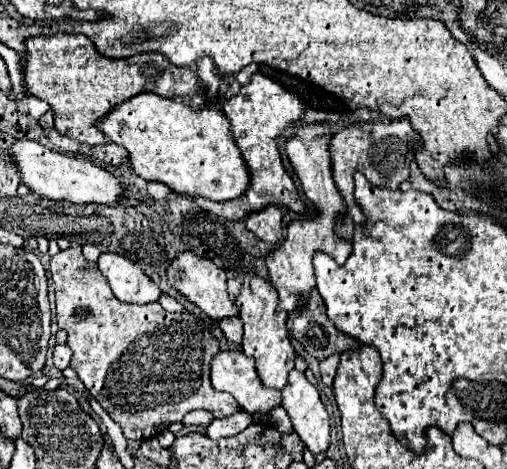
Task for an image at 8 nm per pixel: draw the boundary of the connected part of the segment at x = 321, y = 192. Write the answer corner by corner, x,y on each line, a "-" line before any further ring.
327,122
307,124
297,130
293,138
285,142
287,158
295,170
295,174
301,180
303,192
307,200
311,200
317,208
315,216
303,218
303,220
291,220
287,226
287,234
281,244
277,244
267,254
267,268
269,268
269,280
279,292
279,306
287,312
293,312
299,308
303,294
309,294
309,290
315,286
313,280
313,264
311,258
317,250
327,252
335,258
335,262
345,264
345,260
351,254
351,242
335,234
335,222
345,216
345,202
341,194
337,192
337,186
333,182
331,172
331,156
329,156
329,140
331,140
331,128

